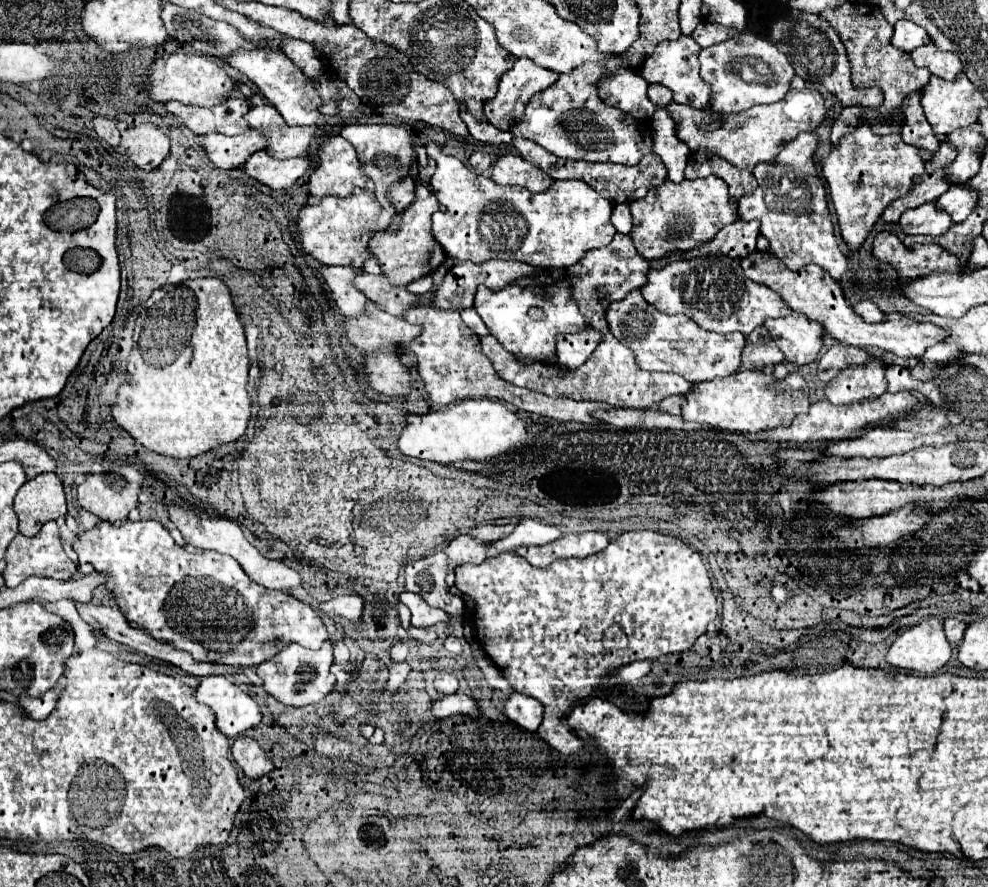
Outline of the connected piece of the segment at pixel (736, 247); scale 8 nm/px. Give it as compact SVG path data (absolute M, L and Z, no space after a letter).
M735 220L727 226L723 226L715 238L685 250L685 252L671 252L663 258L655 258L655 260L647 260L649 268L663 268L671 262L681 262L681 260L691 260L691 258L699 258L699 256L709 256L709 254L723 254L729 258L745 258L755 250L755 240L759 236L759 222L751 220Z

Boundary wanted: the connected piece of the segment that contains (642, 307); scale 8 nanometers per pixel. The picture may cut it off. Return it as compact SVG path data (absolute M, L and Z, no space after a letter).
M631 290L631 294L619 302L611 302L605 318L611 334L633 350L635 362L641 370L675 372L691 382L705 382L717 376L729 376L741 366L741 350L745 346L741 332L717 334L699 328L683 314L663 314L649 304L639 290Z

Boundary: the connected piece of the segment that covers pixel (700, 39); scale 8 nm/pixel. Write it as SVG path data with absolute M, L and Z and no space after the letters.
M699 22L699 26L693 32L693 38L701 48L713 46L715 42L723 42L725 38L731 38L731 36L735 36L733 30L723 30L723 26L715 26L711 22Z

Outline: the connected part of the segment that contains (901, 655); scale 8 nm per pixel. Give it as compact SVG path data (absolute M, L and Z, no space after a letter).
M929 616L915 628L905 628L887 652L887 662L905 670L933 674L951 658L953 644L943 630L943 618Z

